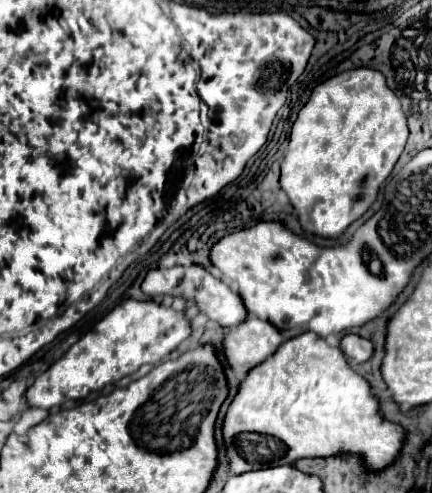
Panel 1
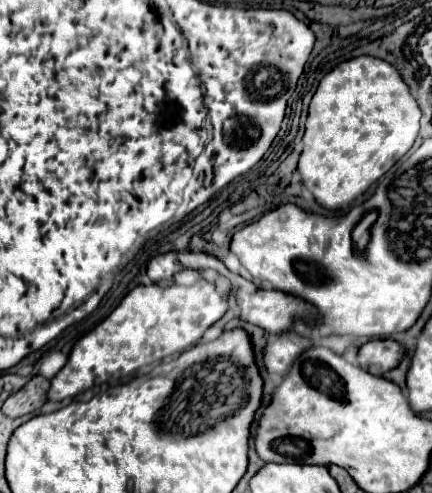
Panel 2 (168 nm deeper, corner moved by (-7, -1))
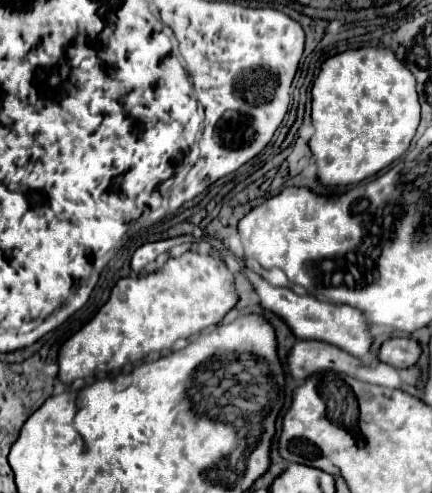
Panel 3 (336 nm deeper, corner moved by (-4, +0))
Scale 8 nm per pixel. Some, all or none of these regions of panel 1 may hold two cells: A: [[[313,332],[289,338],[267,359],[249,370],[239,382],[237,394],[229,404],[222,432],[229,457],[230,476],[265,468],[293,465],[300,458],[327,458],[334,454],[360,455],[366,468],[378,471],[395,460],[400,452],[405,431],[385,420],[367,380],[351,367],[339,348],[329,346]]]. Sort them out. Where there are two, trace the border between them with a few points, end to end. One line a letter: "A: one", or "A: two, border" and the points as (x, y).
A: one

